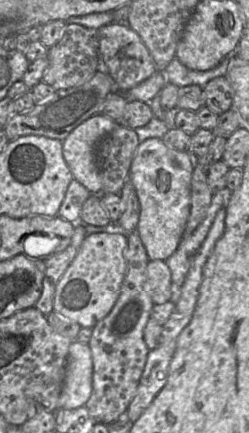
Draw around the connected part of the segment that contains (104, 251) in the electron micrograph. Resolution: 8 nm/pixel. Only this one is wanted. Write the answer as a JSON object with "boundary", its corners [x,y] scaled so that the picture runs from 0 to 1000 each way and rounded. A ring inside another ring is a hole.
{"boundary":[[[474,538],[349,543],[317,577],[229,654],[213,718],[241,732],[373,758],[454,711],[502,640],[510,545]]]}

